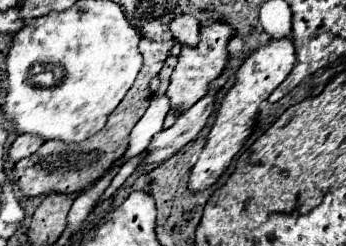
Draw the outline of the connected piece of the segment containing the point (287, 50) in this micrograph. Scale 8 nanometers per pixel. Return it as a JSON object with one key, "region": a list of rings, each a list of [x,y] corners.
{"region":[[[291,37],[269,39],[265,45],[259,45],[239,65],[239,69],[235,73],[235,83],[219,101],[217,117],[215,117],[215,123],[213,123],[209,135],[207,135],[207,143],[201,149],[201,155],[189,173],[189,189],[203,191],[221,177],[221,173],[229,167],[231,159],[243,147],[245,139],[251,135],[251,129],[255,123],[253,117],[257,115],[259,105],[273,93],[273,89],[277,85],[281,85],[281,81],[289,75],[293,65],[295,65],[295,47],[293,47]]]}

